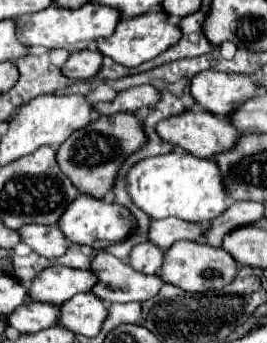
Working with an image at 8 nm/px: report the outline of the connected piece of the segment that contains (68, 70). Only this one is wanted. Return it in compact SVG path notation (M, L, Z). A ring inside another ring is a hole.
M80 50L80 52L72 52L60 70L66 78L88 80L98 74L100 64L102 64L102 56L96 50Z

